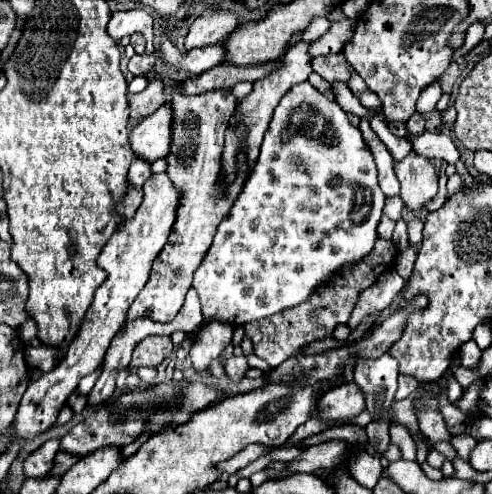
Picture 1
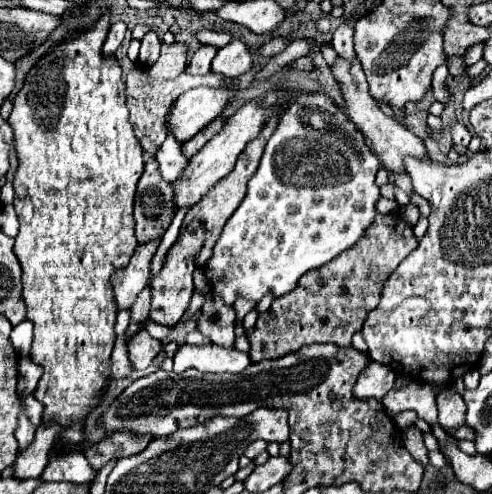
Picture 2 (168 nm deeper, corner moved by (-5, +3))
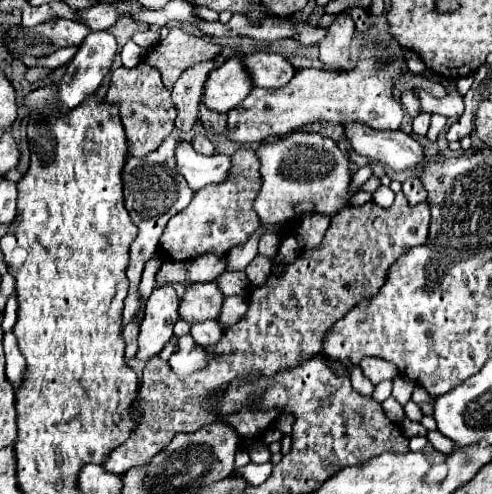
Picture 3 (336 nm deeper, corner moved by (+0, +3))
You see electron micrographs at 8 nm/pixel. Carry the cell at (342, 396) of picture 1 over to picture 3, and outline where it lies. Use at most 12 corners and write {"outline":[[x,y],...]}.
{"outline":[[363,358],[359,366],[371,384],[393,380],[397,366],[383,358]]}

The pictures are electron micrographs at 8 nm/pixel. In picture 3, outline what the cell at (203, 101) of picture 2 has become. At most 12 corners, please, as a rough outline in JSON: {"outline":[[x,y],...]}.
{"outline":[[239,56],[209,72],[201,100],[223,114],[245,100],[253,84]]}

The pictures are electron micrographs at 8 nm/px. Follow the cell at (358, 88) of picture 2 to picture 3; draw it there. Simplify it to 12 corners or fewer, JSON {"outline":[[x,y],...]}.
{"outline":[[337,14],[329,34],[319,42],[325,66],[351,68],[355,24]]}

